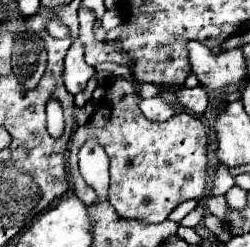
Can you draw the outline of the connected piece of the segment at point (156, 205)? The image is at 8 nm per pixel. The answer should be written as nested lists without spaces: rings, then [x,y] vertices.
[[[114,73],[106,79],[104,99],[96,103],[96,109],[86,125],[76,127],[70,139],[70,185],[76,197],[86,205],[98,203],[96,191],[80,177],[76,163],[78,147],[86,139],[94,139],[106,149],[110,157],[108,203],[120,217],[140,219],[144,223],[160,223],[166,221],[180,203],[210,197],[206,184],[208,133],[204,123],[190,113],[178,113],[166,123],[148,121],[138,107],[142,99],[140,85],[142,81],[138,81],[136,77],[134,81],[128,81],[124,75]]]

